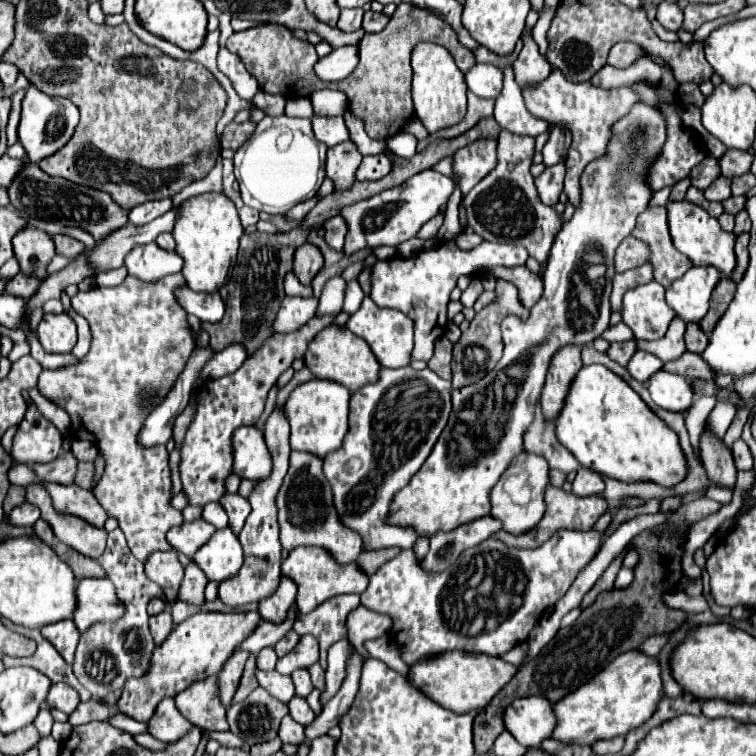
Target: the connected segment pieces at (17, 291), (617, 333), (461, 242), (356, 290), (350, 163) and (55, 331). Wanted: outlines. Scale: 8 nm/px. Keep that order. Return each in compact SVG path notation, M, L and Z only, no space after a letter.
M18 273L16 277L12 277L6 283L6 291L4 293L10 293L10 295L22 297L22 299L28 299L28 295L32 295L38 285L40 285L38 279L32 279L32 277L26 277L26 275L20 275Z
M618 323L618 325L614 325L614 327L608 327L604 333L602 333L602 339L606 339L606 341L628 341L628 339L632 339L634 337L634 333L630 331L630 327L626 325L626 323Z
M464 231L464 233L458 235L458 239L456 239L454 243L458 245L458 249L472 249L472 247L476 247L480 241L482 241L482 237L476 235L474 231Z
M356 279L354 281L348 281L346 283L346 291L344 291L344 307L342 307L342 311L352 315L360 307L362 299L364 299L364 293L362 293L358 281Z
M344 141L332 149L328 149L326 171L328 179L334 183L334 193L348 191L356 181L356 169L362 161L358 147L352 141Z
M68 313L44 315L38 325L38 339L48 353L72 353L76 345L76 323Z

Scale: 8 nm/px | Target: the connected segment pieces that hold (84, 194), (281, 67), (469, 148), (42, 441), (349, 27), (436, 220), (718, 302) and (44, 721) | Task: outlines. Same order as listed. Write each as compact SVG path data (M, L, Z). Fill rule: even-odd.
M26 161L20 173L14 177L10 187L6 189L10 197L10 205L20 211L26 219L42 219L42 221L56 221L60 225L72 225L88 231L94 239L102 239L108 231L122 227L128 221L128 211L120 211L110 199L108 193L96 191L92 187L76 185L62 177L46 175L36 163ZM26 187L28 187L28 203L26 203Z
M256 25L246 31L234 33L228 43L228 51L240 55L242 63L246 69L256 77L260 89L264 93L278 93L284 95L286 99L290 97L308 97L310 91L314 89L324 89L318 87L318 80L314 73L314 65L319 57L316 53L315 46L310 41L298 39L294 35L282 35L280 27L276 25L276 31L272 33L272 25Z
M478 139L458 149L452 157L452 175L458 177L462 195L466 195L496 165L496 139Z
M26 397L28 411L20 421L14 443L12 459L16 463L50 463L62 453L62 435L60 431L38 411L36 403Z
M358 7L358 9L344 9L340 13L340 21L338 21L338 27L342 31L356 31L362 27L362 15L364 15L364 9Z
M440 211L435 217L430 219L422 229L420 229L420 239L434 239L436 237L436 231L440 229L440 225L443 224L445 211Z
M722 277L718 281L718 285L714 287L712 291L712 303L710 303L710 309L706 313L706 317L700 321L700 329L710 335L712 327L716 325L716 319L720 315L724 315L724 311L728 309L728 303L734 299L734 293L736 293L736 283L728 277Z
M42 709L40 713L38 713L38 717L36 717L36 721L34 721L34 727L38 729L38 733L40 733L40 737L48 737L50 735L50 729L52 729L52 715L46 711L46 709Z

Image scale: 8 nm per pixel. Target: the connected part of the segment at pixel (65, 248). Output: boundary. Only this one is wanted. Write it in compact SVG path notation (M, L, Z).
M54 235L54 243L56 243L56 253L66 255L66 257L80 257L86 251L84 243L80 243L68 235Z

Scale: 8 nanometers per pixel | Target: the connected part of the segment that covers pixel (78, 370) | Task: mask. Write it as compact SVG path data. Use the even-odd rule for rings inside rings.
M182 273L164 277L154 283L146 283L146 281L140 281L128 275L116 287L92 287L86 293L82 291L76 293L72 297L72 307L76 313L80 313L90 323L90 331L92 331L90 353L84 359L80 359L76 367L42 371L40 381L38 381L40 393L68 411L72 419L72 437L86 439L104 453L106 469L94 495L98 503L106 509L106 513L118 519L118 525L126 535L132 555L142 563L156 551L172 551L172 545L166 541L166 531L182 523L182 513L172 509L168 503L170 501L170 469L168 469L166 447L160 445L152 449L142 449L136 443L136 435L142 427L142 421L148 415L146 411L138 407L136 395L144 389L156 391L158 401L162 401L166 391L170 391L172 383L176 381L176 375L180 375L180 371L184 369L184 363L194 349L194 339L186 323L186 311L178 305L174 297L174 289L180 285L184 285Z

